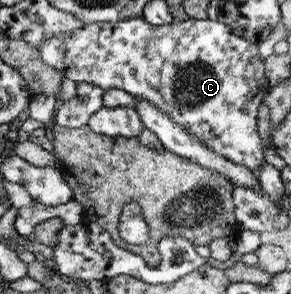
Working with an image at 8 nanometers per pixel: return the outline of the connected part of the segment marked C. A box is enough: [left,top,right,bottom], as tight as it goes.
[39,16,271,178]

